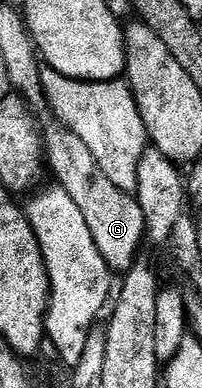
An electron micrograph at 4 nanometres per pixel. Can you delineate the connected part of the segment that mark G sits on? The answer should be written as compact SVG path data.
M50 119L46 129L40 133L44 146L44 161L54 172L53 180L62 186L68 195L80 207L85 221L88 223L88 231L92 231L92 239L96 242L97 250L104 256L111 272L125 273L134 267L140 247L147 240L146 216L140 207L137 196L133 193L120 191L104 171L96 163L96 155L88 151L84 141L72 130L66 128L61 121Z

